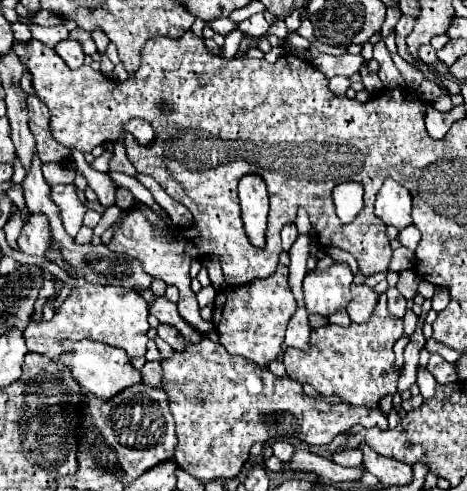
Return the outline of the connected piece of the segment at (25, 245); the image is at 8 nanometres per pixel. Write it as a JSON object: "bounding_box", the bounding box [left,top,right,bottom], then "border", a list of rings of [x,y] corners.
{"bounding_box":[17,214,51,256],"border":[[[29,214],[17,240],[19,250],[29,256],[45,256],[49,242],[51,242],[49,220],[43,214]]]}

